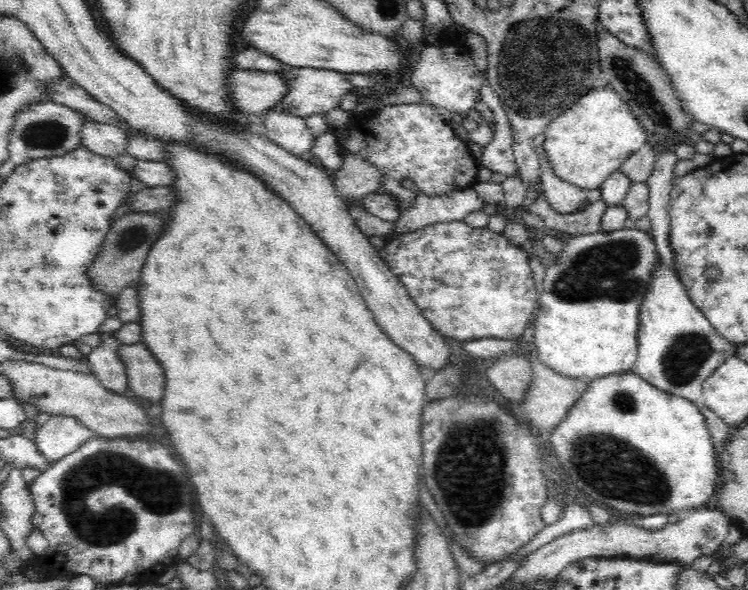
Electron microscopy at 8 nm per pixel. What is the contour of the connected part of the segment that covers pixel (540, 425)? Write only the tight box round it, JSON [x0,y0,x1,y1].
[519,358,588,433]

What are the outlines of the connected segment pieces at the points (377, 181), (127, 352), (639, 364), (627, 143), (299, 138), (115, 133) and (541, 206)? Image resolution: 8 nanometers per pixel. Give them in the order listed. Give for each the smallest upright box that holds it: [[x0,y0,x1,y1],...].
[[332,153,382,204],[117,342,165,406],[633,260,732,401],[543,84,647,190],[261,110,316,156],[81,119,126,158],[527,193,608,236]]

